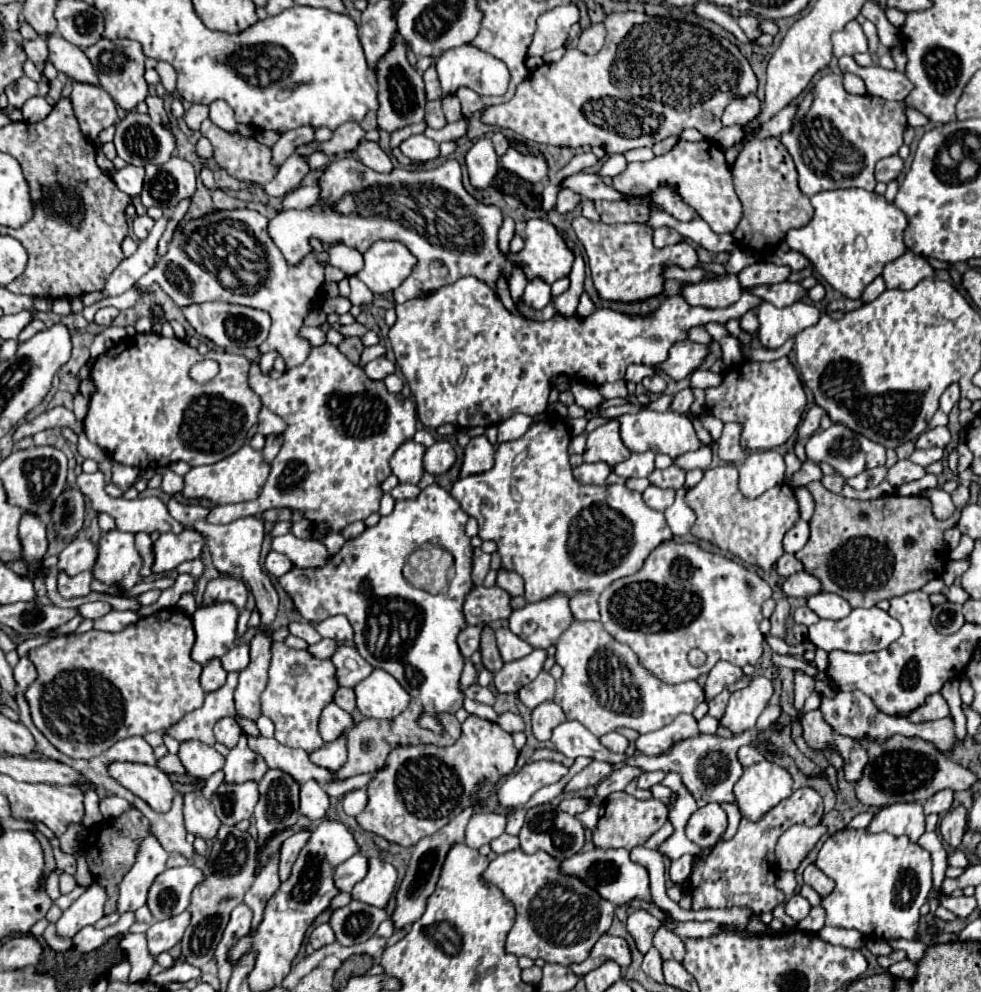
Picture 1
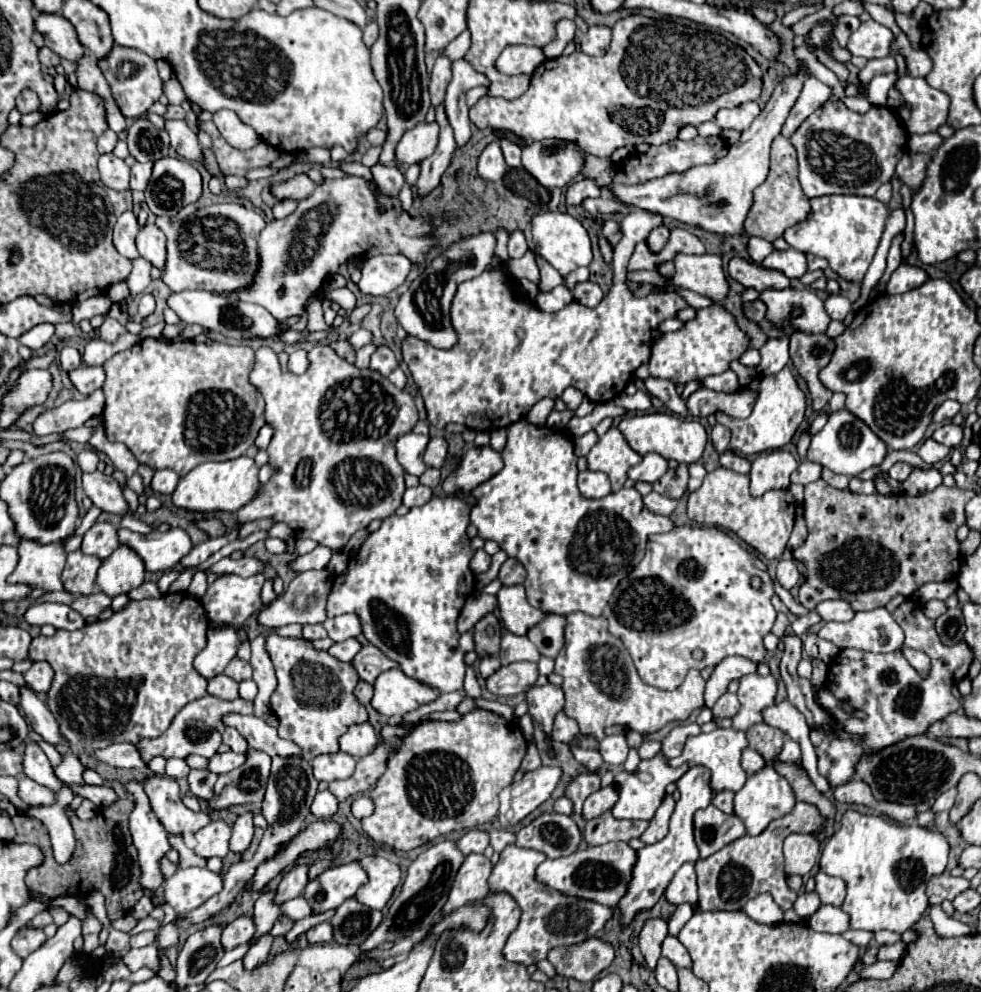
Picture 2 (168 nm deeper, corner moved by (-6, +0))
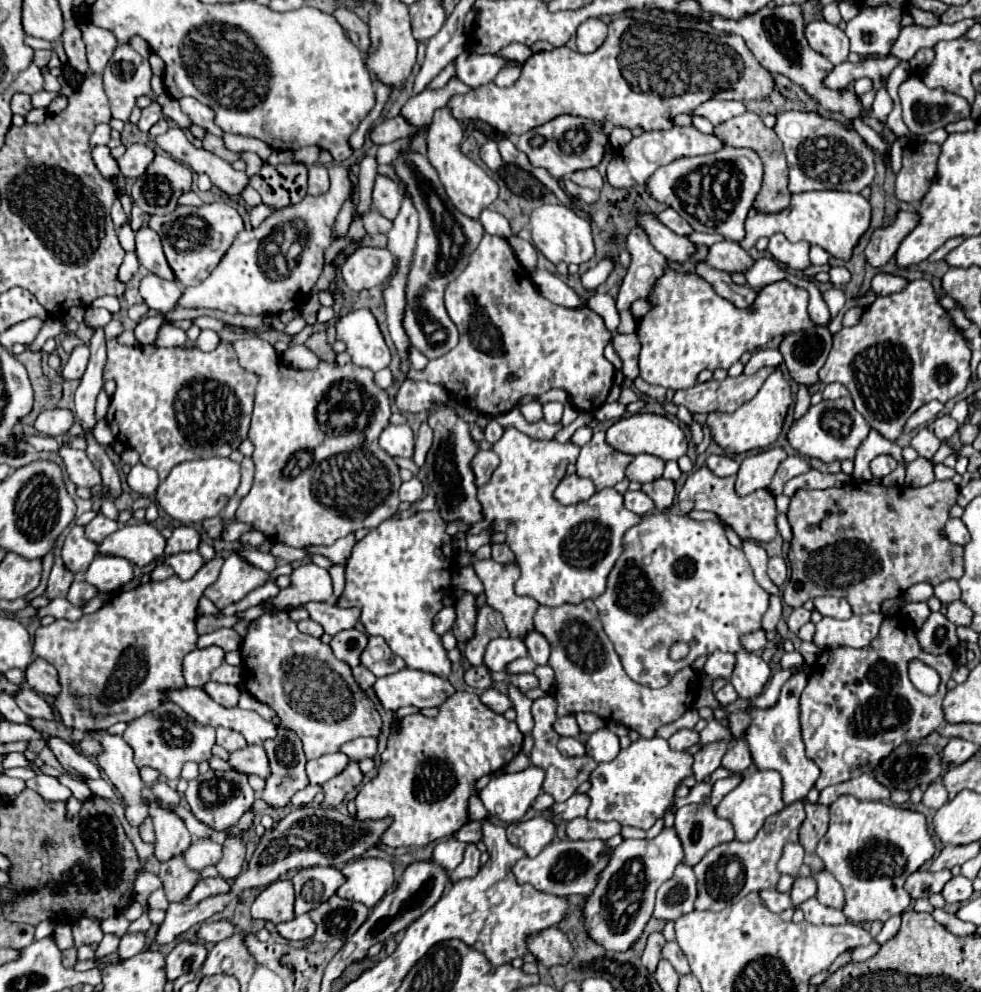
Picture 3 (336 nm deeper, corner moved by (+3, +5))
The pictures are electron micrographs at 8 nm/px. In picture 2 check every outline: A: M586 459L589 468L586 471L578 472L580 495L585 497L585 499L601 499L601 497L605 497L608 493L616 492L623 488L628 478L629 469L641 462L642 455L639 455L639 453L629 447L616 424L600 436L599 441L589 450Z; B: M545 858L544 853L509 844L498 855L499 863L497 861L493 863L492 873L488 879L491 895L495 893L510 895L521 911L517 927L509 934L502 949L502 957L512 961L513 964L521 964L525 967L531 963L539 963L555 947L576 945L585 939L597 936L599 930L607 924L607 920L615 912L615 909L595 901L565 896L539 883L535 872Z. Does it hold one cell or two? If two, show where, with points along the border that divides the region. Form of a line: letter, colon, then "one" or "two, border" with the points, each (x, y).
A: two, border (588, 469), (602, 472), (609, 481), (611, 491)
B: one

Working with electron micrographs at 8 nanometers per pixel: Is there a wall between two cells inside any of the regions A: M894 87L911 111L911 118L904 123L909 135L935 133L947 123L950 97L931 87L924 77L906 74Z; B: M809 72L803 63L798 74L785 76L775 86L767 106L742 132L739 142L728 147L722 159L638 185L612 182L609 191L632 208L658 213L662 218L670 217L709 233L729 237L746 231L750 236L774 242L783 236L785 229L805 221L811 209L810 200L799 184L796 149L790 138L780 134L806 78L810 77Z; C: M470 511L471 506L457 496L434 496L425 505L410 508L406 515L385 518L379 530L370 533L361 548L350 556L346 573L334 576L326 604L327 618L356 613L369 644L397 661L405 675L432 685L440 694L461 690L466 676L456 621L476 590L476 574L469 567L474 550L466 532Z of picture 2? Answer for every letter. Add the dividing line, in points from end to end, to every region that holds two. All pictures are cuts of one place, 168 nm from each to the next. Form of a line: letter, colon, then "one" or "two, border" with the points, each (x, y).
A: one
B: two, border (780, 134), (769, 147), (768, 172), (753, 191), (752, 204), (743, 222), (744, 230)
C: one

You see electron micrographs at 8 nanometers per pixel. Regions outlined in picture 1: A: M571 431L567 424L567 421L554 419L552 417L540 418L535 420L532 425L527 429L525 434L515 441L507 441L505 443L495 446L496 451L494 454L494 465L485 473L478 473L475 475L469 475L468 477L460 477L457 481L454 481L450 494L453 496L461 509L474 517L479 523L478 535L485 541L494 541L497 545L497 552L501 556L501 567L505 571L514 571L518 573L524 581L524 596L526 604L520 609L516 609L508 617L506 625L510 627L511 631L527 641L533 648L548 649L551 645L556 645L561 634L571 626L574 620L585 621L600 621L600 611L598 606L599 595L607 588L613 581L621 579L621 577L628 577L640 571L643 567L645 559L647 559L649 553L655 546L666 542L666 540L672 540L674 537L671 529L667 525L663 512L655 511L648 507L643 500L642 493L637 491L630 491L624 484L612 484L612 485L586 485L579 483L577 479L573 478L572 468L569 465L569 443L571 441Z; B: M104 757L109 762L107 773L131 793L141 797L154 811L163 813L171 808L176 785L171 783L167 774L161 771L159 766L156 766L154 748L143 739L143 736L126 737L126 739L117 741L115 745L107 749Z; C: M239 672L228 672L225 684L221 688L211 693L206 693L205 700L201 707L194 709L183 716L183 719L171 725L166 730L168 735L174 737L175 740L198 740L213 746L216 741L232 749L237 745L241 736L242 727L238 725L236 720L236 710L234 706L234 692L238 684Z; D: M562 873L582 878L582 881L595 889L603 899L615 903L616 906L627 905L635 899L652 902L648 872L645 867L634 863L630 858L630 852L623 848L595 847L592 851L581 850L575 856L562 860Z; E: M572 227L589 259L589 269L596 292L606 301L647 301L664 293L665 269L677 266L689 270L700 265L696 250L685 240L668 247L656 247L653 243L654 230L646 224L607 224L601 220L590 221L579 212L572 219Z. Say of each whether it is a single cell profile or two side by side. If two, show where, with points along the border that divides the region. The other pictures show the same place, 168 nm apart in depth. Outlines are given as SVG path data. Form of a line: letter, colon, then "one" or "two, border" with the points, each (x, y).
A: two, border (526, 602), (545, 598), (556, 590), (560, 590), (568, 597), (569, 608), (574, 619)
B: two, border (109, 762), (126, 760), (155, 765)
C: two, border (235, 717), (223, 716), (213, 726), (213, 735), (216, 740)
D: one
E: one

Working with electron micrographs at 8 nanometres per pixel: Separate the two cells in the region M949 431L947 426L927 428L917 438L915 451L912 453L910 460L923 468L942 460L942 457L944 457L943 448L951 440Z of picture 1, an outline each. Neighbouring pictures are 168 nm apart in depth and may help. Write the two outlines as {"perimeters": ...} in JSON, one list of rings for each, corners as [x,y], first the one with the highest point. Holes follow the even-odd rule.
{"perimeters":[[[[947,426],[927,428],[917,438],[915,450],[930,449],[931,447],[944,448],[951,440],[949,431]]],[[[931,447],[930,449],[919,449],[912,453],[910,460],[920,467],[927,468],[927,466],[942,460],[944,455],[943,448]]]]}

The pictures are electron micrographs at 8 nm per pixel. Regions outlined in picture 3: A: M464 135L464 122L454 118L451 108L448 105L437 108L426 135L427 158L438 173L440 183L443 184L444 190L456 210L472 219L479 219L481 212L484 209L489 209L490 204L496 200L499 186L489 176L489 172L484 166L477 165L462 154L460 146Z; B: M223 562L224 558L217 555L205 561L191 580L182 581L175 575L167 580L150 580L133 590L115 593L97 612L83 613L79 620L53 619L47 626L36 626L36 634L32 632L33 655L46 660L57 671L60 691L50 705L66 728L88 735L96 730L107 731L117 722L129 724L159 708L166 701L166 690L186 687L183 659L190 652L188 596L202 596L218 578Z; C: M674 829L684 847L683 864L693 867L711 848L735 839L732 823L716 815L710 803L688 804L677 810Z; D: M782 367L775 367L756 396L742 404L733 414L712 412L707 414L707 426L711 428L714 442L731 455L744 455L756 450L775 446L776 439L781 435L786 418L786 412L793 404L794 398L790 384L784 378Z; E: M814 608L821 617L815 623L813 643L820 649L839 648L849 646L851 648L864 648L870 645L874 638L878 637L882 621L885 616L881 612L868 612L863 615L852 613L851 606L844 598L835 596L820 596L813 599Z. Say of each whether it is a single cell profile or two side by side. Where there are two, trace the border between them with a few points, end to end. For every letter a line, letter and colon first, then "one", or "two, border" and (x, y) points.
A: one
B: one
C: one
D: one
E: two, border (853, 615), (841, 619), (825, 615), (821, 617)

